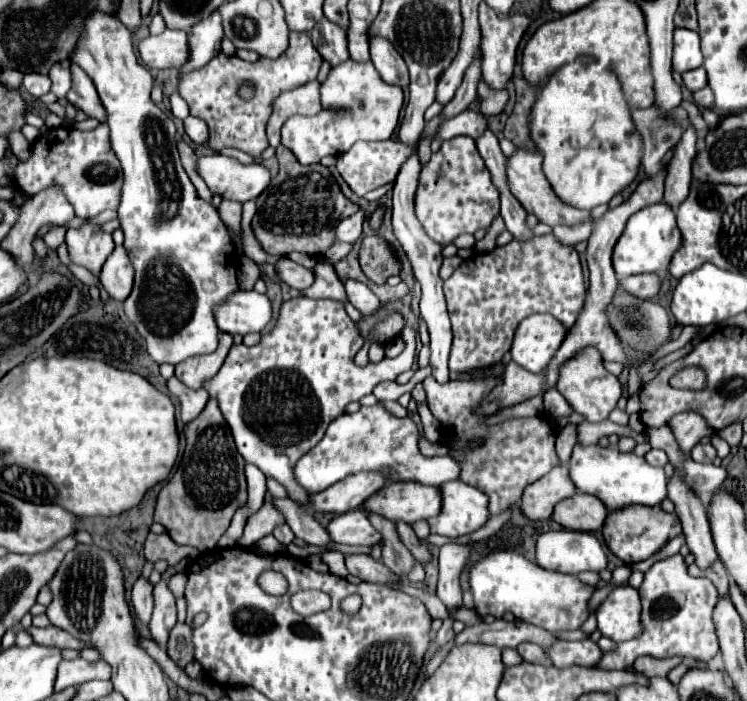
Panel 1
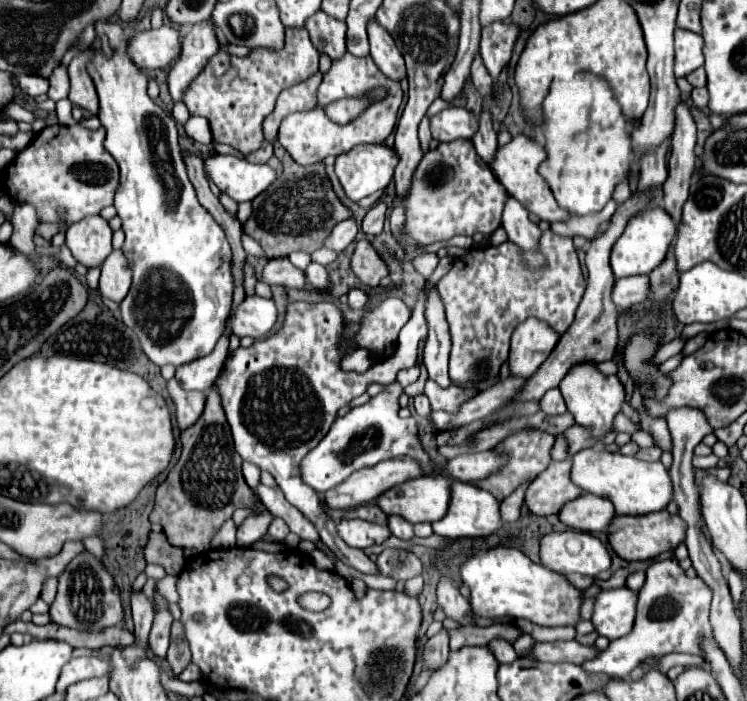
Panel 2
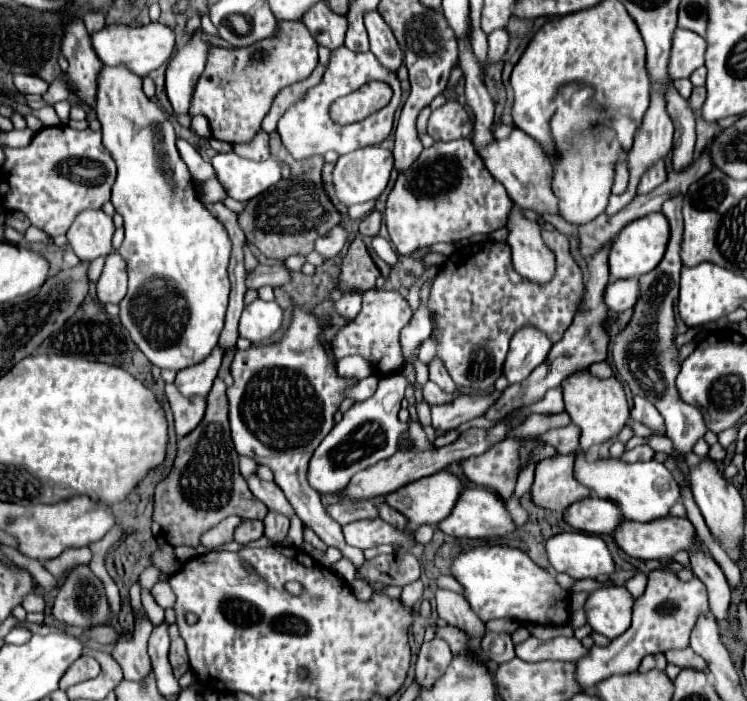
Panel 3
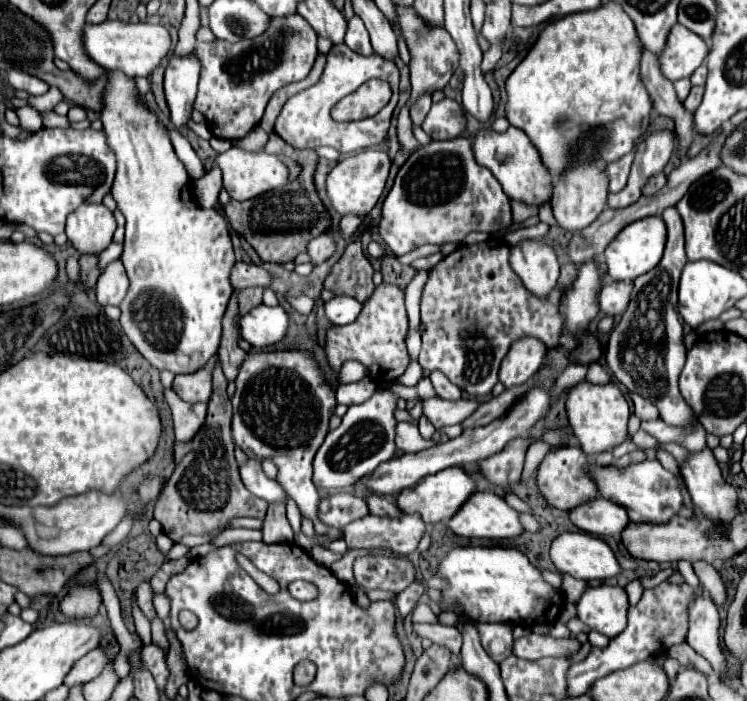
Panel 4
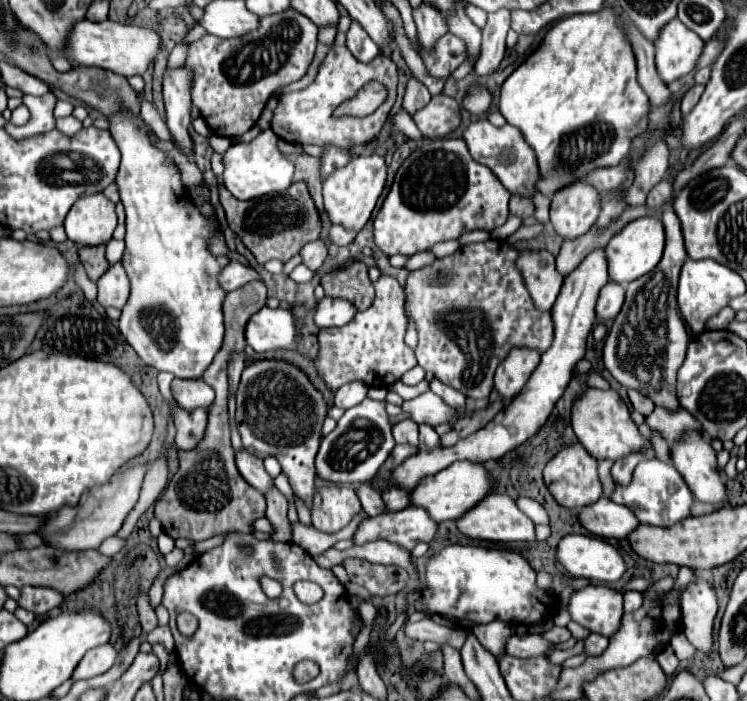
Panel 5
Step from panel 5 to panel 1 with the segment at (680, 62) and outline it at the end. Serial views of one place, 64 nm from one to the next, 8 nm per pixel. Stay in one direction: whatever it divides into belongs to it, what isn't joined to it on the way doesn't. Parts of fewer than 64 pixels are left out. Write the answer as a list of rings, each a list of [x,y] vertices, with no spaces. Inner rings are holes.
[[[688,28],[674,30],[674,58],[672,58],[676,72],[688,72],[702,66],[702,52],[700,52],[700,36]]]

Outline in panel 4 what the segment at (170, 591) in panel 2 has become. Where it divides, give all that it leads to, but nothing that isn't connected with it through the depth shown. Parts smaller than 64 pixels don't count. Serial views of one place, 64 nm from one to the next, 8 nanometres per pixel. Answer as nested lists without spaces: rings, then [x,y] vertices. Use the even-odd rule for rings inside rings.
[[[154,592],[154,608],[156,608],[160,618],[168,616],[168,612],[170,612],[170,598],[166,596],[166,592],[160,592],[160,594]]]

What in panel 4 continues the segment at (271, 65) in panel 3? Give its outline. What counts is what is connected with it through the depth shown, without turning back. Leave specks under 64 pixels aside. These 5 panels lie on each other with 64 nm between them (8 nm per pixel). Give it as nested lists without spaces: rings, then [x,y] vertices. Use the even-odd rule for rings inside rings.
[[[296,14],[272,18],[268,32],[254,40],[240,40],[236,44],[224,40],[210,44],[198,42],[194,52],[202,62],[202,72],[194,110],[204,114],[206,124],[216,138],[244,138],[262,120],[266,104],[276,90],[308,76],[318,56],[316,40],[318,36],[312,32],[312,26]]]

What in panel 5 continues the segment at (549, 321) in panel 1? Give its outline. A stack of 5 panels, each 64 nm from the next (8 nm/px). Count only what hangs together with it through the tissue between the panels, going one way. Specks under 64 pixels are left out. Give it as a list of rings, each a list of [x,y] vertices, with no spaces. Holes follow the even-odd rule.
[[[512,348],[508,358],[500,362],[500,368],[494,376],[494,388],[500,392],[500,398],[514,398],[524,384],[528,382],[528,376],[536,370],[536,364],[540,364],[540,352],[532,348]]]

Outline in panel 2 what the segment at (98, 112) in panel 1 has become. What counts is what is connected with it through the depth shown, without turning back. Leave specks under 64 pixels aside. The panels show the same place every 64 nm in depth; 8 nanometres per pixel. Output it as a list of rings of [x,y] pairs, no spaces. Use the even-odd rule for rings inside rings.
[[[90,50],[80,52],[68,66],[70,74],[70,94],[68,100],[78,108],[88,110],[90,114],[98,114],[98,96],[94,90],[94,82],[86,72],[86,64],[90,60]]]

